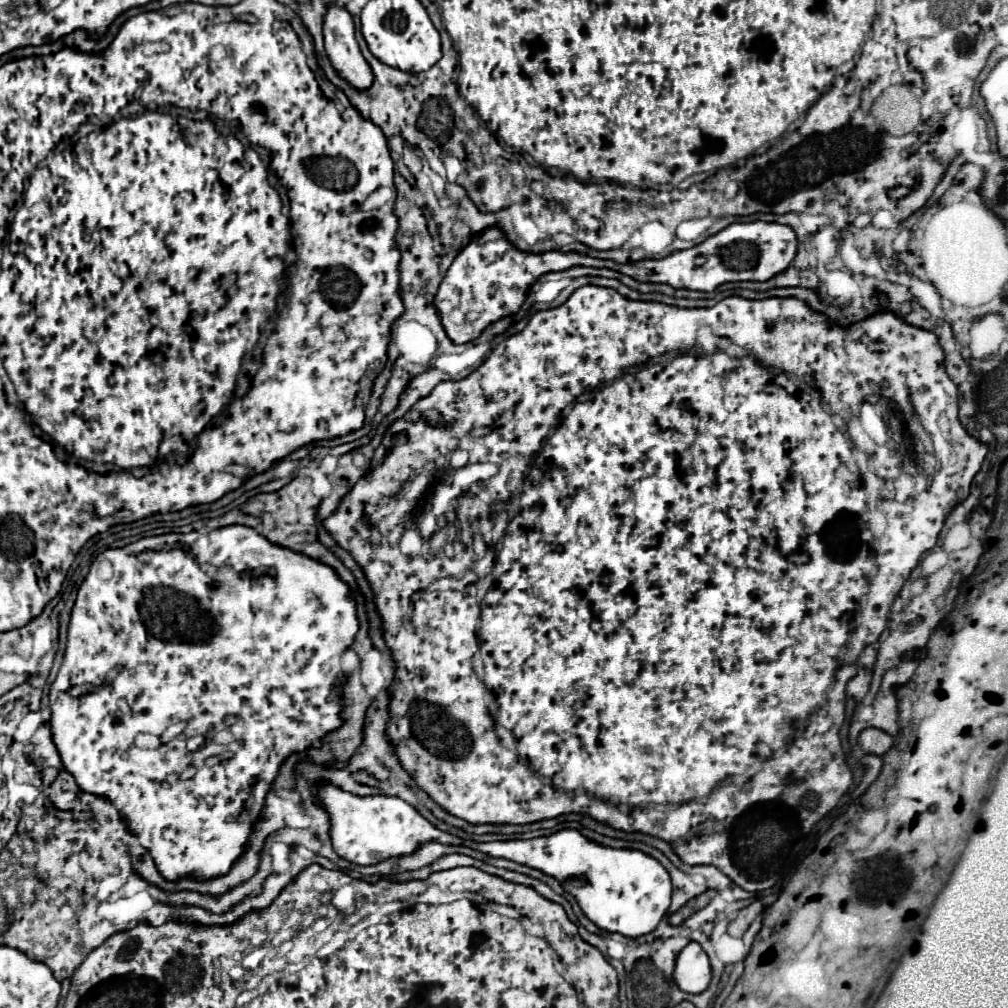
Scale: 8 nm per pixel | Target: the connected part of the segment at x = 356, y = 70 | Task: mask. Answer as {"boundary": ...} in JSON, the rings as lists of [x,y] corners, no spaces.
{"boundary":[[[329,5],[325,15],[325,53],[341,79],[353,89],[367,91],[373,85],[373,71],[355,41],[355,25],[345,9]]]}

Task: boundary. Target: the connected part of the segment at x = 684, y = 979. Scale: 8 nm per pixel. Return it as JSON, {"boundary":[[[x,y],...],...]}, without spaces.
{"boundary":[[[691,941],[677,955],[673,979],[685,993],[703,993],[711,981],[711,965],[699,943]]]}

